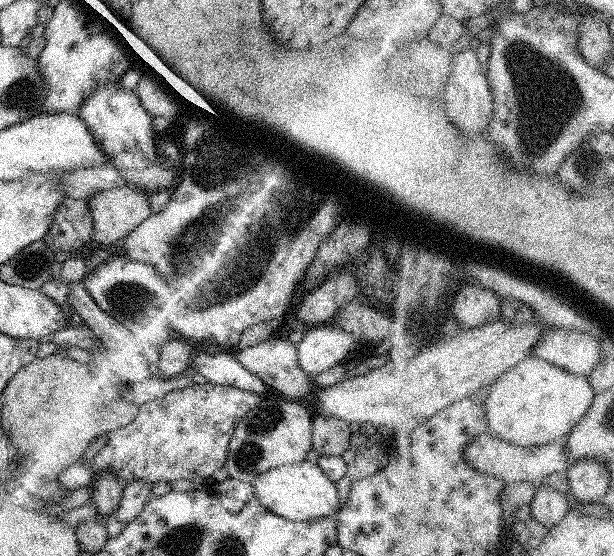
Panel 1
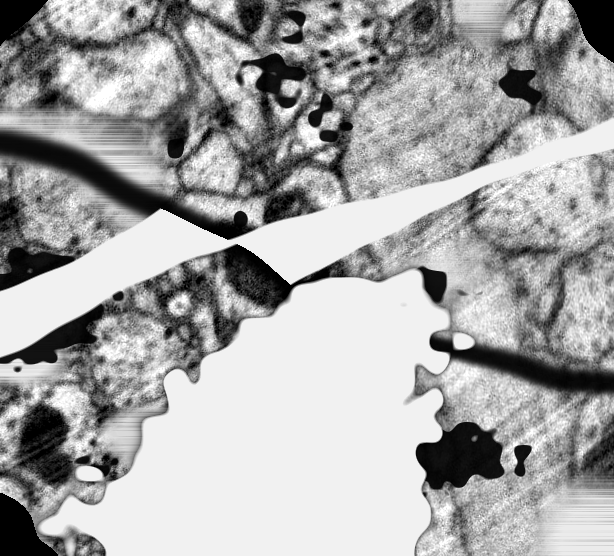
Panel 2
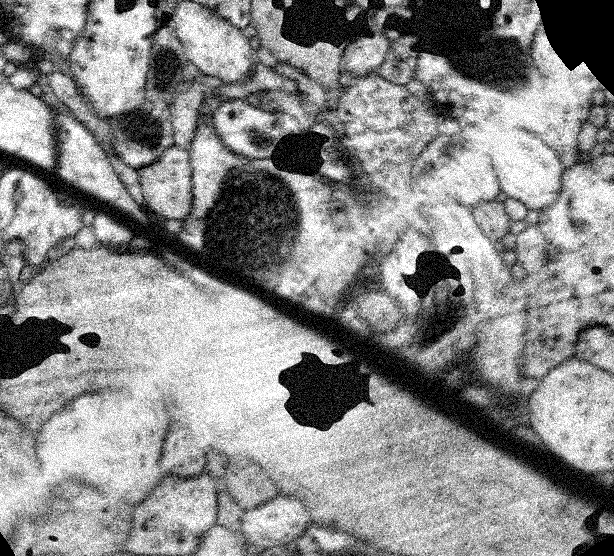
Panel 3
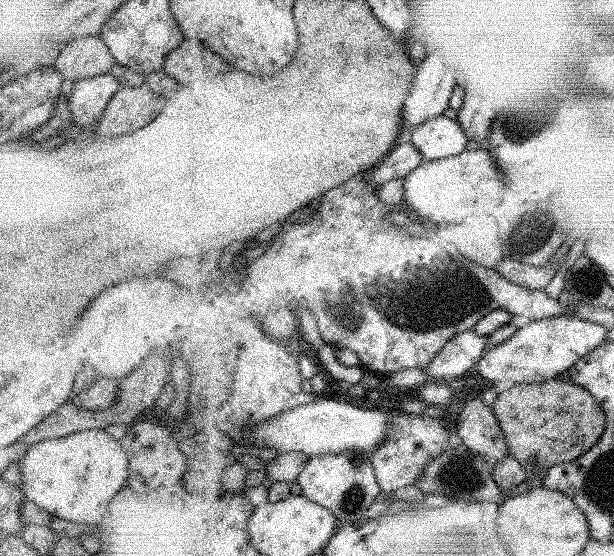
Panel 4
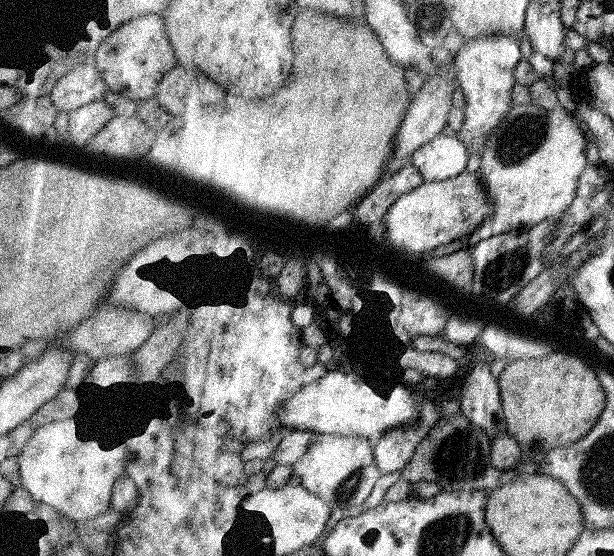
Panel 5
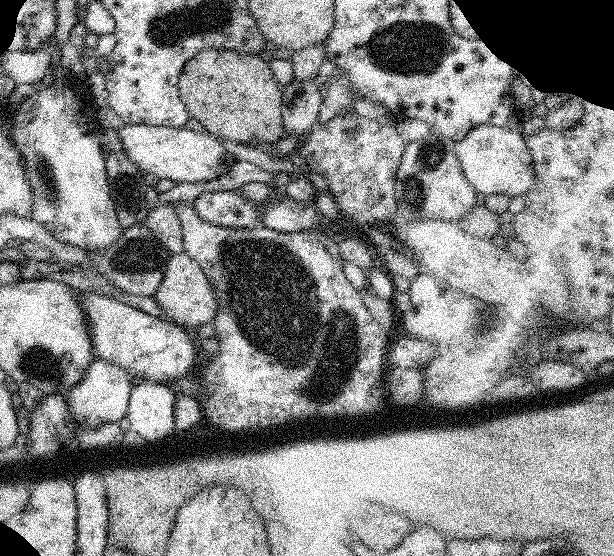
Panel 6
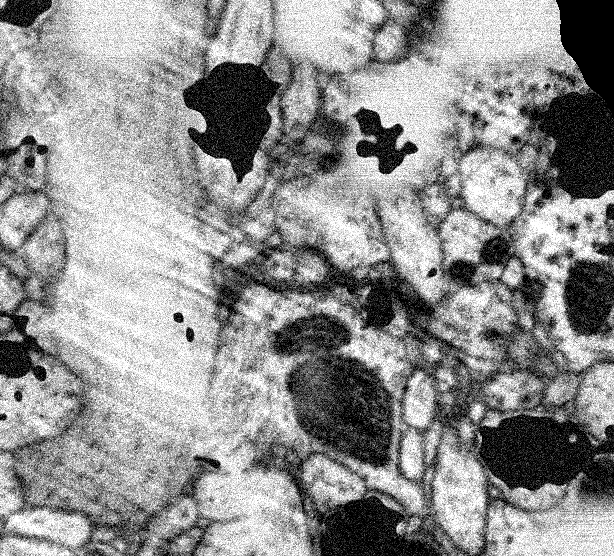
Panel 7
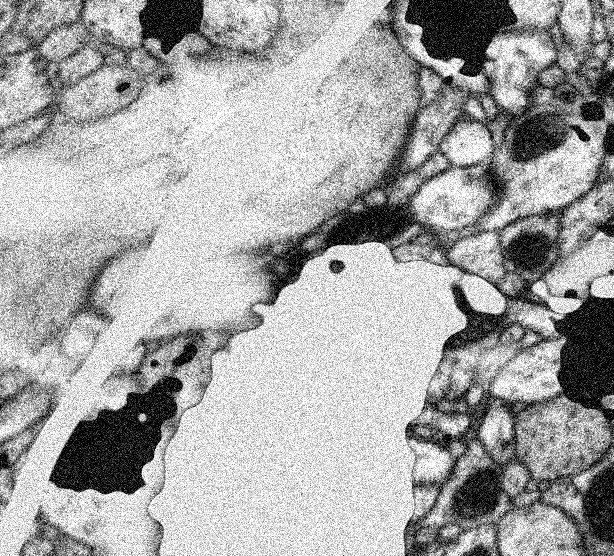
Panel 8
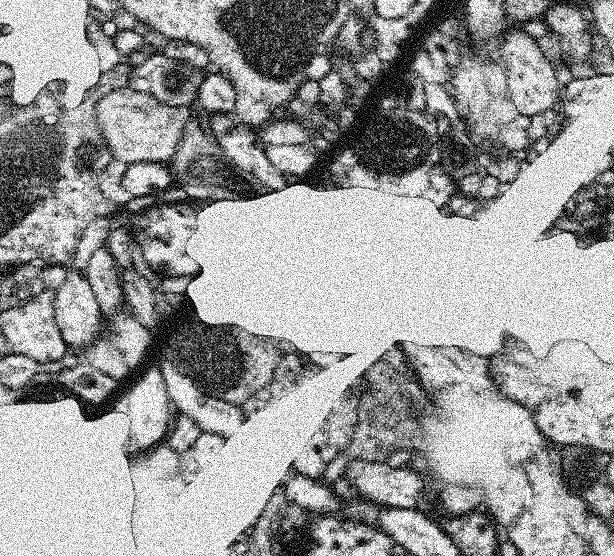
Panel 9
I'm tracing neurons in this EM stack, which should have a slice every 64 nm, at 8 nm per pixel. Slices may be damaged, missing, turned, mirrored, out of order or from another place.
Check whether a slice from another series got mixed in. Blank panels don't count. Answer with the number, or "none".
9

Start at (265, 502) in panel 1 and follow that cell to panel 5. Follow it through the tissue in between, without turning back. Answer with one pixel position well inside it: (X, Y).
(284, 521)

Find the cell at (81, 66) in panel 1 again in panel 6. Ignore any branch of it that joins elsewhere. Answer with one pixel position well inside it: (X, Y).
(53, 436)

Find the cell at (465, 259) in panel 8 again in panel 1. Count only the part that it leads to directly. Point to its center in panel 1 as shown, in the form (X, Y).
(115, 213)

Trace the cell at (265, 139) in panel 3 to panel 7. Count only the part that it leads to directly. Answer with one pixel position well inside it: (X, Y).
(412, 467)

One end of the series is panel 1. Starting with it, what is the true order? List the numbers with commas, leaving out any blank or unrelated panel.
1, 2, 3, 6, 7, 4, 5, 8

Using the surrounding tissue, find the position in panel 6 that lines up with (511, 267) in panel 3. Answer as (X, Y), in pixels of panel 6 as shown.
(521, 254)

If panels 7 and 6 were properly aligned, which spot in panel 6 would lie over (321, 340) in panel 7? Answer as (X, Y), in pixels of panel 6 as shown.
(332, 333)

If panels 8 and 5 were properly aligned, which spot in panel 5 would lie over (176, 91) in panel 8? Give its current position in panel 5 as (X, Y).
(185, 147)

